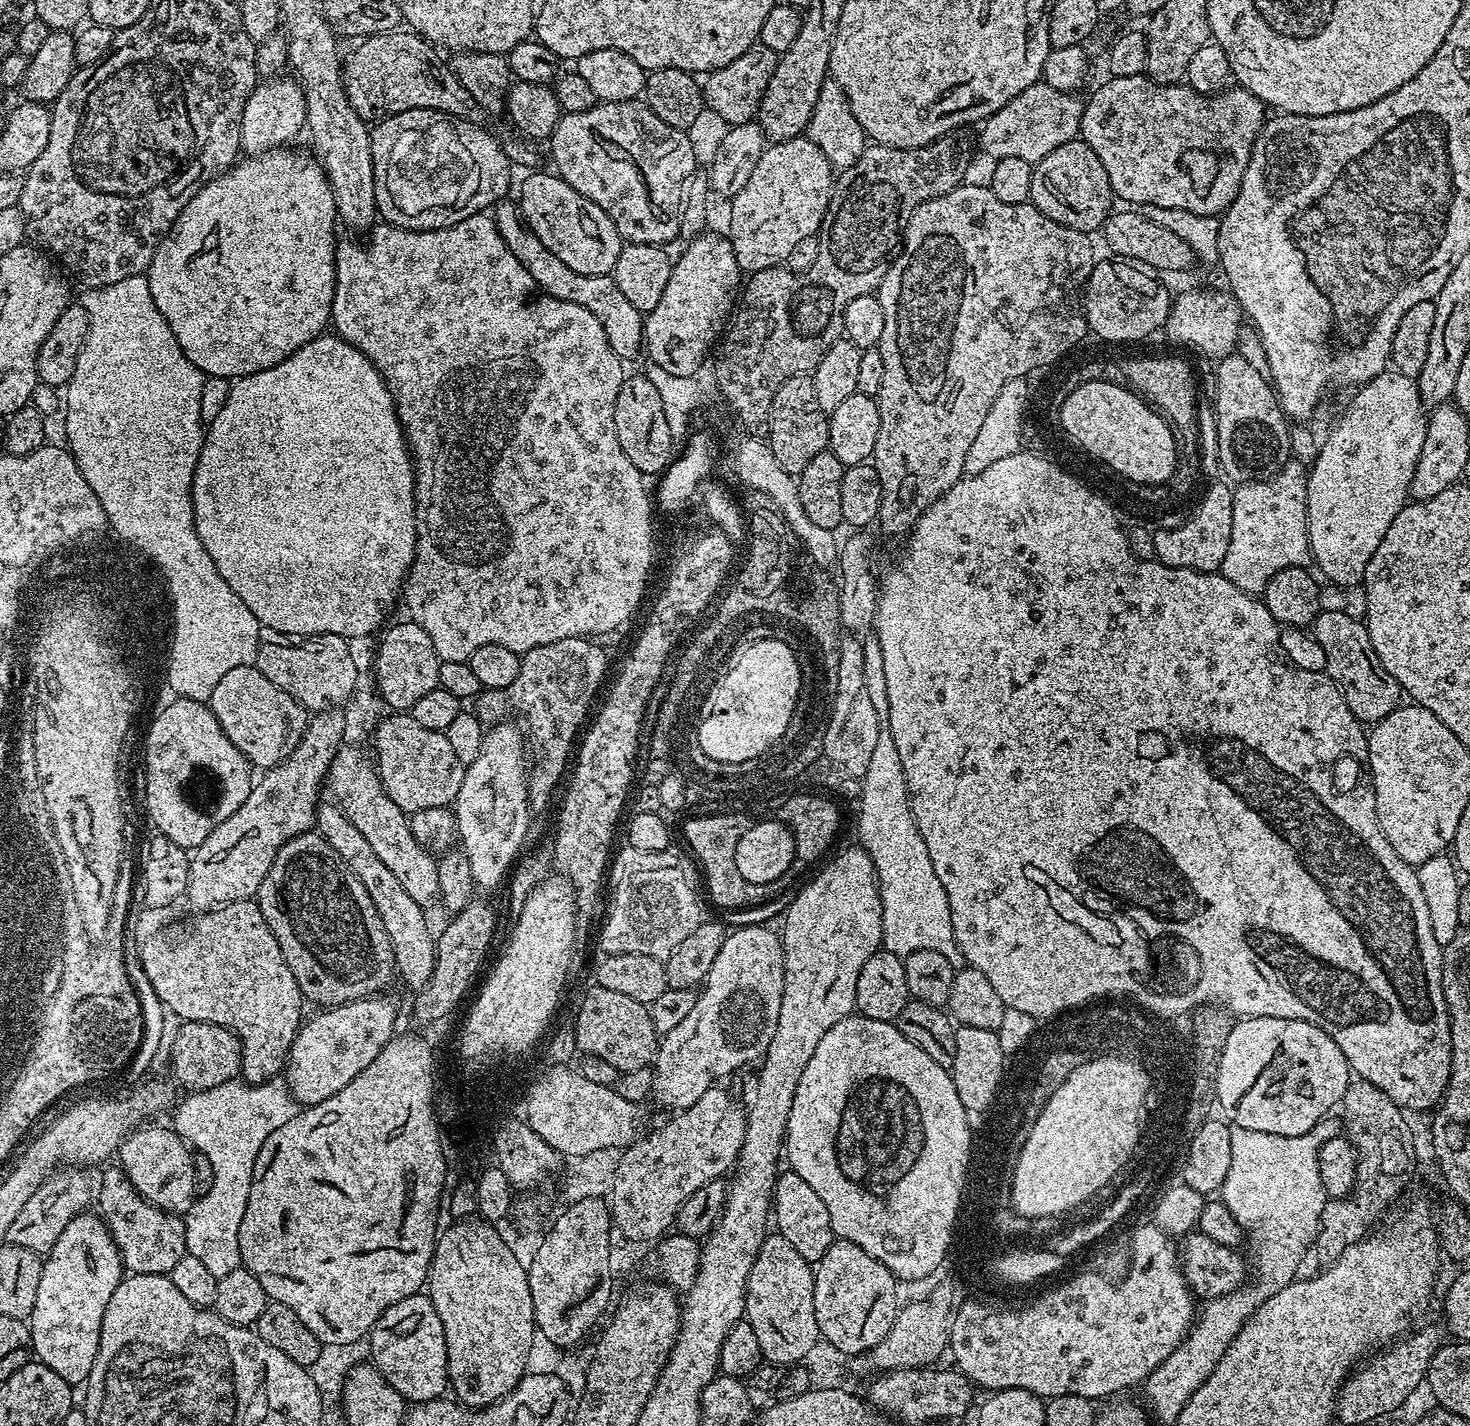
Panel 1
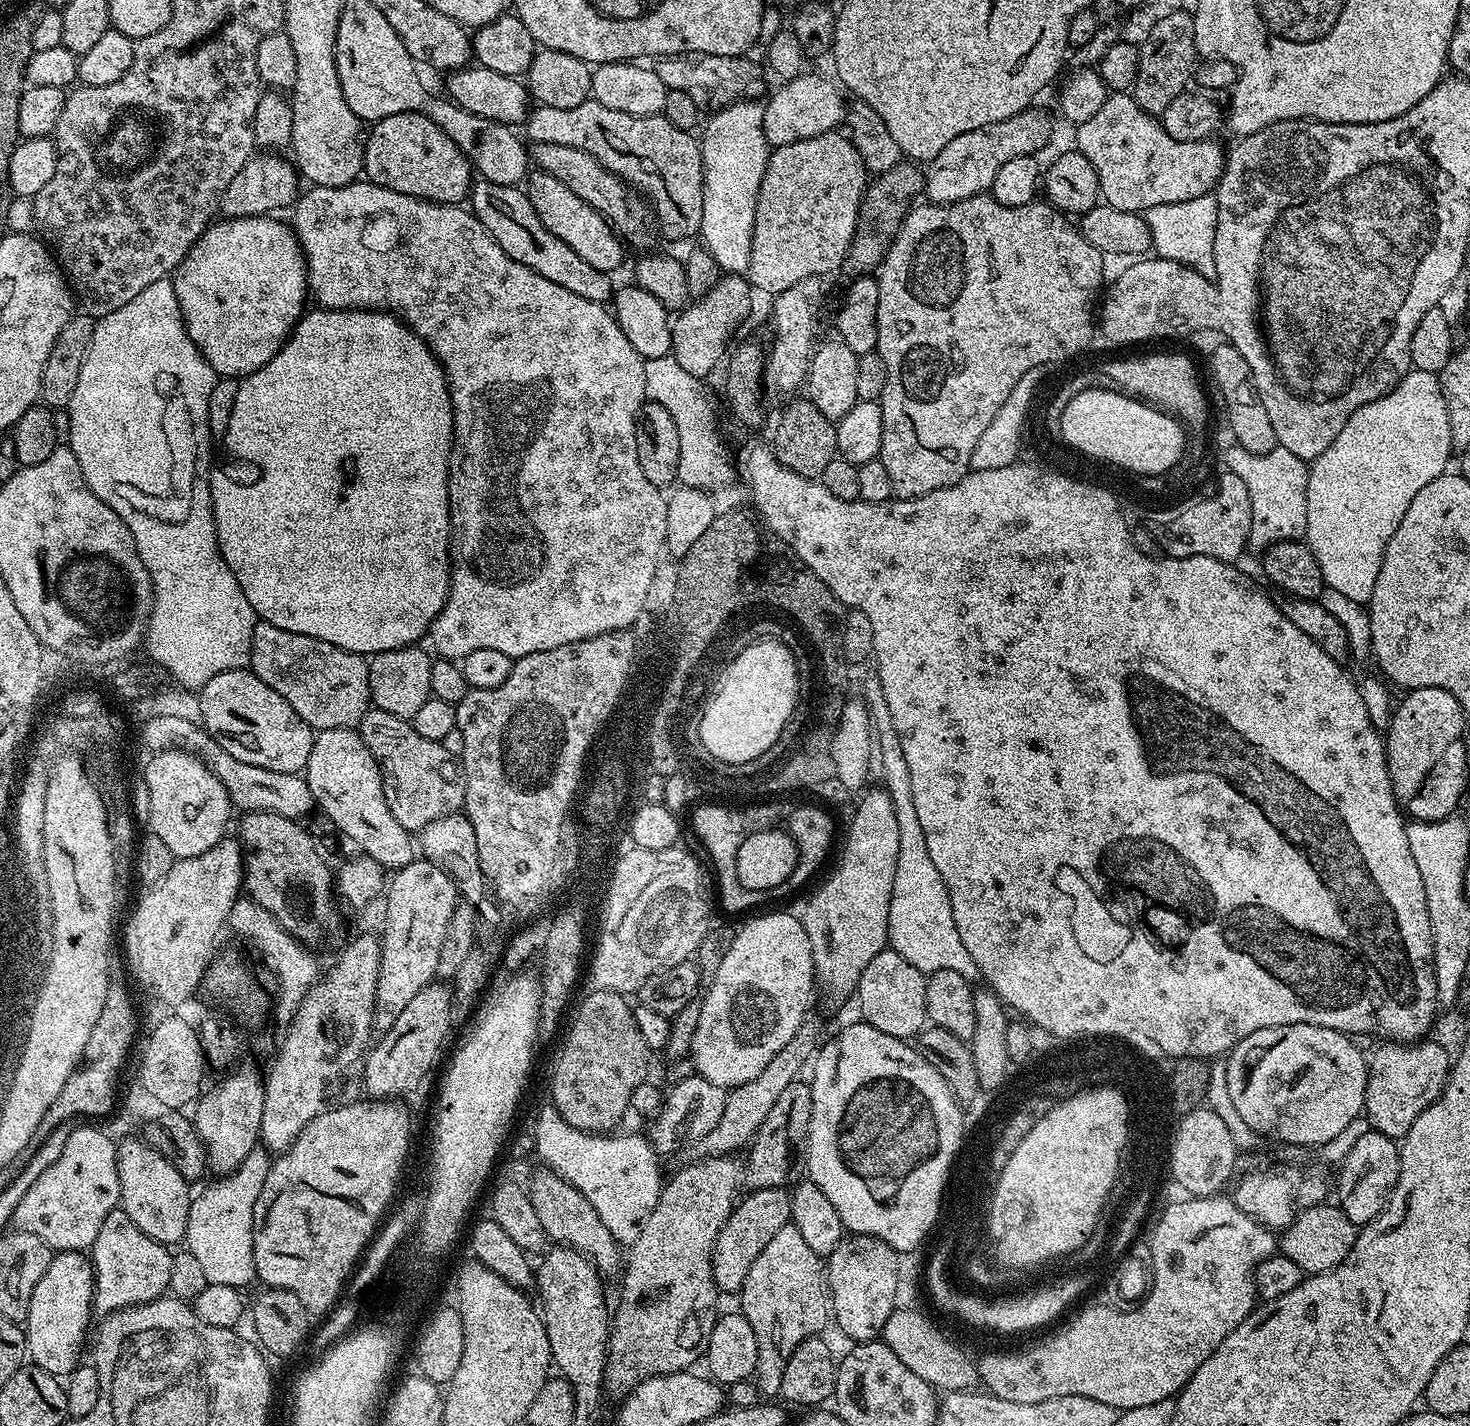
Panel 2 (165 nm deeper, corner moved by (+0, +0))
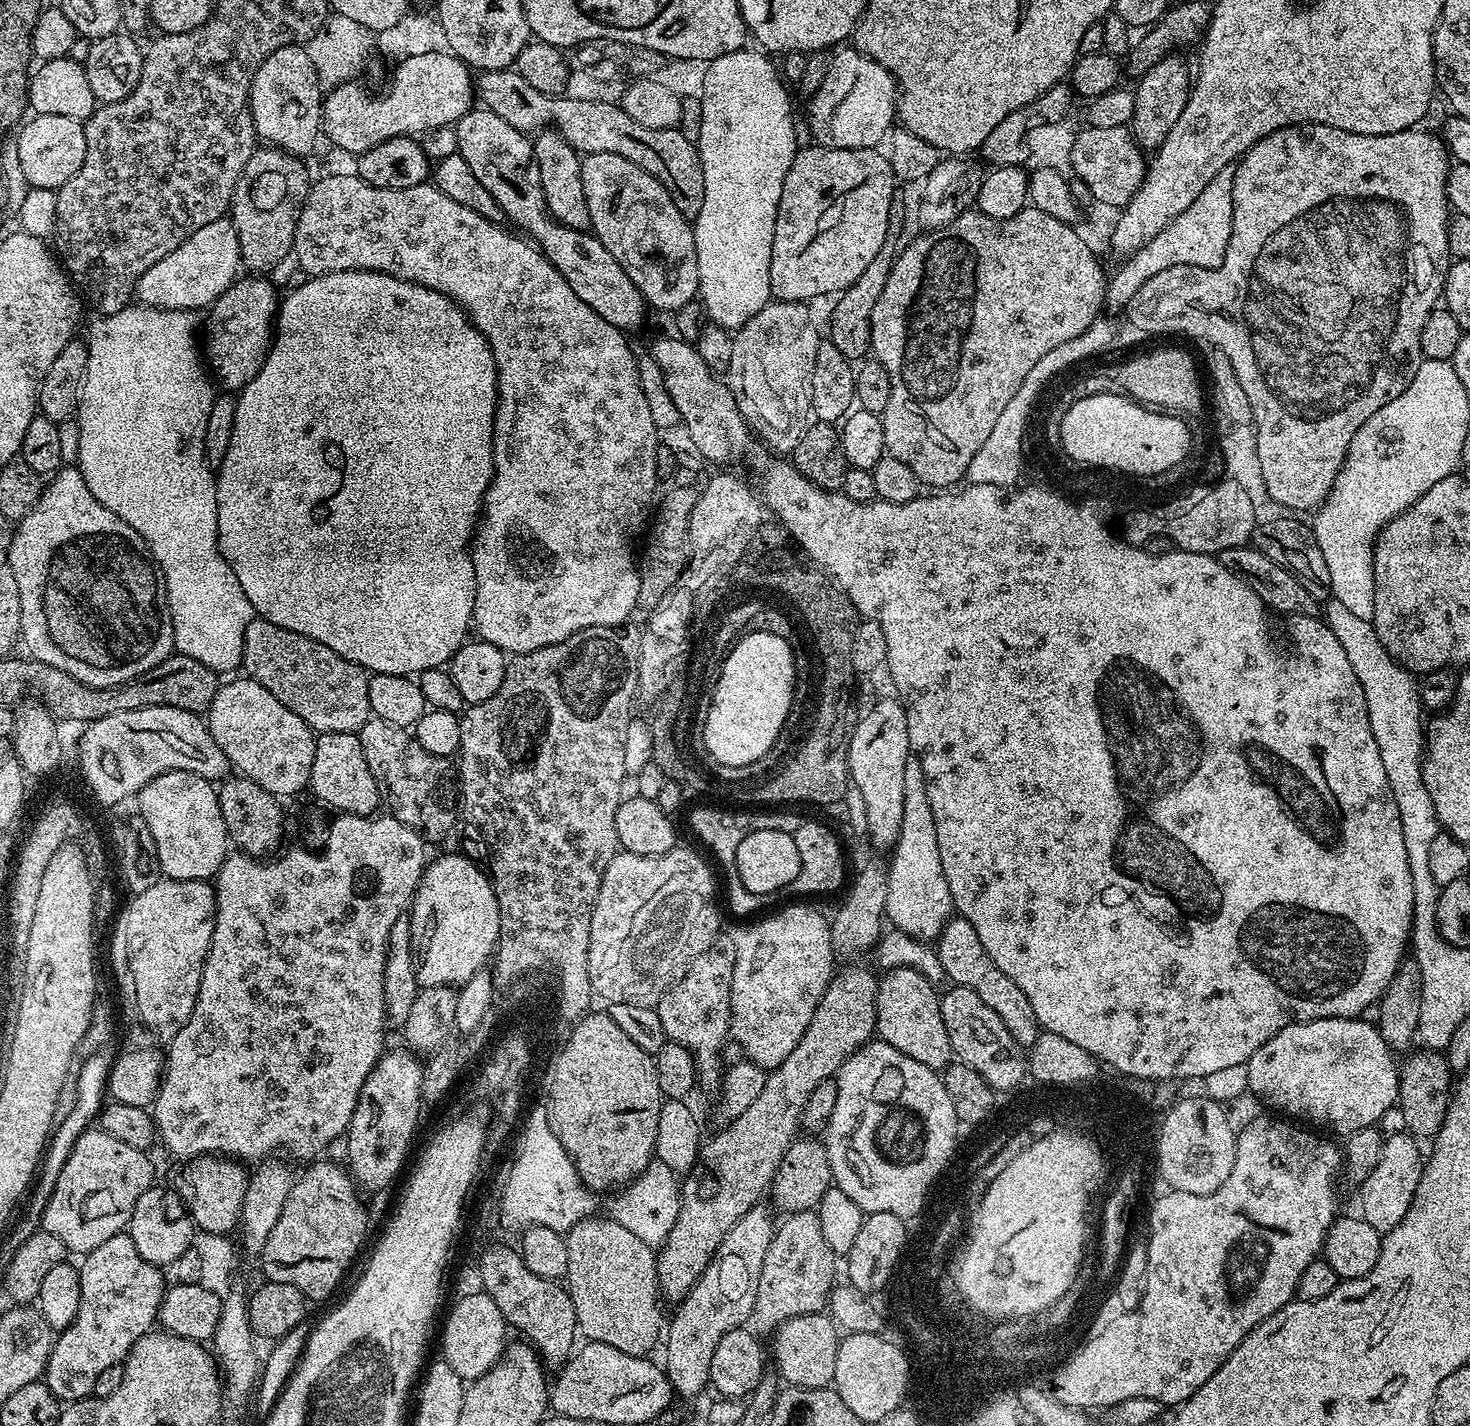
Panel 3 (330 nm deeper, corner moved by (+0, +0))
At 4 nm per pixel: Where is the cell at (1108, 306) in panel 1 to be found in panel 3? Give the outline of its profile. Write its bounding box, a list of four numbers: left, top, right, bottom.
[1126,124,1450,514]

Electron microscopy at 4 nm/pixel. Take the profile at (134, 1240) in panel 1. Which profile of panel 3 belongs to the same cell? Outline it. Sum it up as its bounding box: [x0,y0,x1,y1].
[42,1234,166,1402]

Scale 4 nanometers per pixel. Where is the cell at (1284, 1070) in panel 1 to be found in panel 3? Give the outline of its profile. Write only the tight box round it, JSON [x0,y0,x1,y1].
[1248,1018,1400,1132]

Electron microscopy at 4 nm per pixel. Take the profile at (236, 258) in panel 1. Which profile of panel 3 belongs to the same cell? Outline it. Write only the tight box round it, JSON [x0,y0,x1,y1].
[206,278,278,390]

